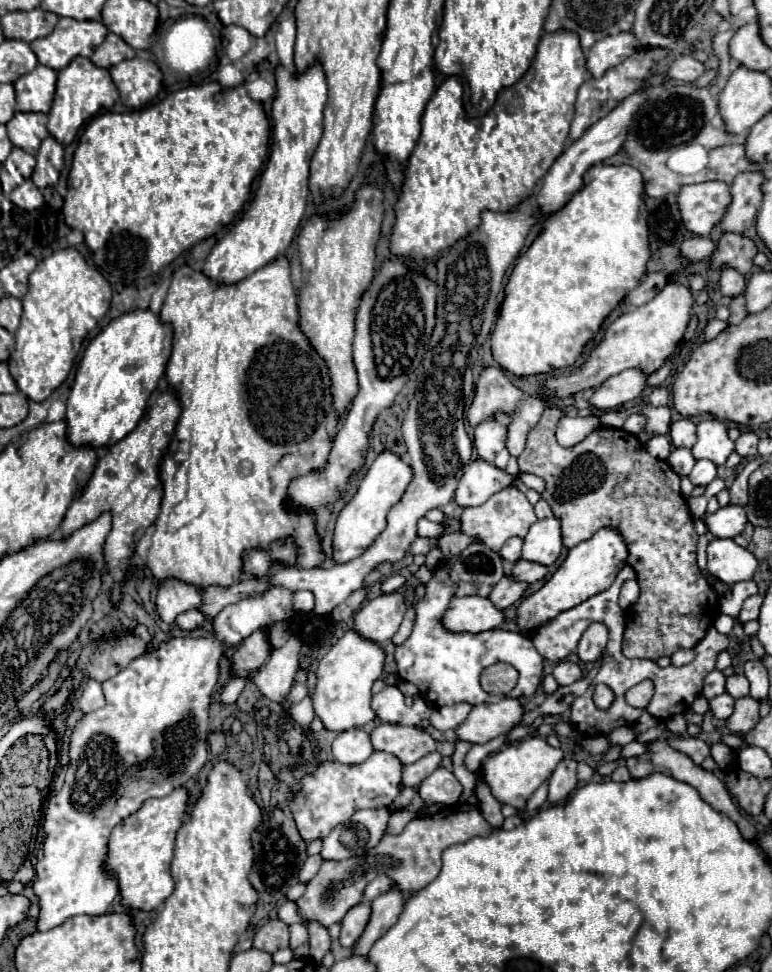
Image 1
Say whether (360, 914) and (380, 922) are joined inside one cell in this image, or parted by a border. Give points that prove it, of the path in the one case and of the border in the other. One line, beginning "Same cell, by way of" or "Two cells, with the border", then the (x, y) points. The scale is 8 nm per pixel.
Two cells, with the border (355, 946), (356, 942), (360, 939), (360, 936), (362, 936), (362, 934), (366, 931), (366, 926), (368, 926), (372, 915), (372, 909), (369, 903)

